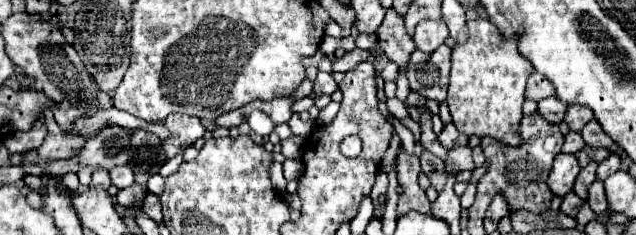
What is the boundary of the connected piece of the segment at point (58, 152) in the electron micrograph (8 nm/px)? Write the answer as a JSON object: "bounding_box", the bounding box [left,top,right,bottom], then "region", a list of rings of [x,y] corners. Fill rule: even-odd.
{"bounding_box":[37,111,85,161],"region":[[[45,111],[43,115],[45,115],[45,125],[49,129],[49,135],[45,137],[43,145],[37,149],[39,159],[43,159],[43,161],[55,161],[55,159],[69,159],[69,157],[73,157],[81,149],[85,139],[65,137],[61,127],[53,119],[53,111]]]}

